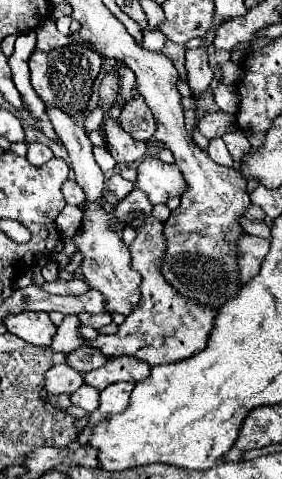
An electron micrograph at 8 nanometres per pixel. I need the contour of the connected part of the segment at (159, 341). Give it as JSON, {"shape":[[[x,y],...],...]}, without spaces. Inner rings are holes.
{"shape":[[[149,220],[149,224],[145,224],[145,228],[137,232],[135,242],[129,246],[133,268],[137,268],[137,272],[141,272],[143,276],[141,304],[125,318],[115,334],[101,334],[95,340],[87,340],[91,348],[99,350],[107,358],[133,356],[147,362],[149,366],[173,364],[201,352],[207,344],[215,312],[211,308],[201,308],[199,304],[189,304],[189,300],[181,300],[181,296],[177,296],[177,292],[173,292],[173,288],[165,284],[165,278],[157,268],[157,264],[161,264],[161,256],[165,254],[165,238],[161,228],[163,224],[159,220]]]}

